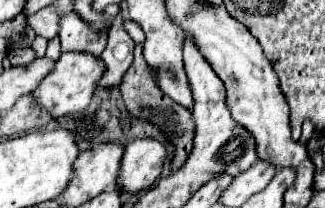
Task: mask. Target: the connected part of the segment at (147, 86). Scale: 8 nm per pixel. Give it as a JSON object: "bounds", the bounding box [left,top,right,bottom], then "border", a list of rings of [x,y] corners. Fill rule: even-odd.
{"bounds":[120,44,194,170],"border":[[[136,44],[134,48],[134,62],[132,66],[126,70],[122,84],[120,84],[120,94],[122,100],[128,108],[128,112],[134,118],[142,118],[154,126],[158,126],[162,130],[162,134],[166,136],[166,140],[174,146],[174,156],[172,156],[172,170],[178,170],[184,160],[188,158],[190,150],[192,150],[192,138],[194,138],[194,120],[192,120],[192,112],[186,110],[184,106],[176,104],[172,98],[164,96],[162,90],[156,86],[156,82],[152,80],[152,74],[148,70],[148,64],[142,56],[142,44]]]}

